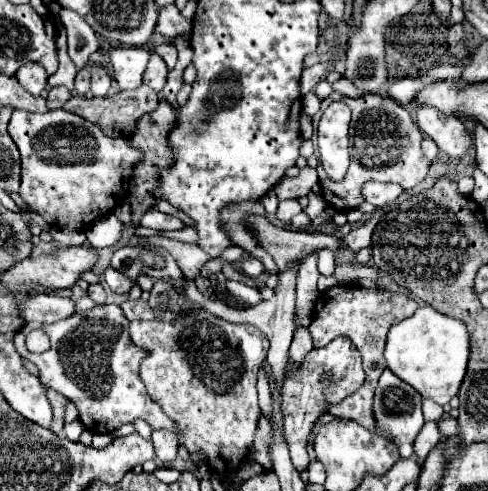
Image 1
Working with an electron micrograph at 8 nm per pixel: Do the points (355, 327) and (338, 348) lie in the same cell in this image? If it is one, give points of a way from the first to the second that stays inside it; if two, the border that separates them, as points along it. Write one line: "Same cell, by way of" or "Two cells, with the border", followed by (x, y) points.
Two cells, with the border (314, 349), (327, 346), (337, 337), (347, 336), (360, 351), (362, 366), (366, 375), (365, 378)

